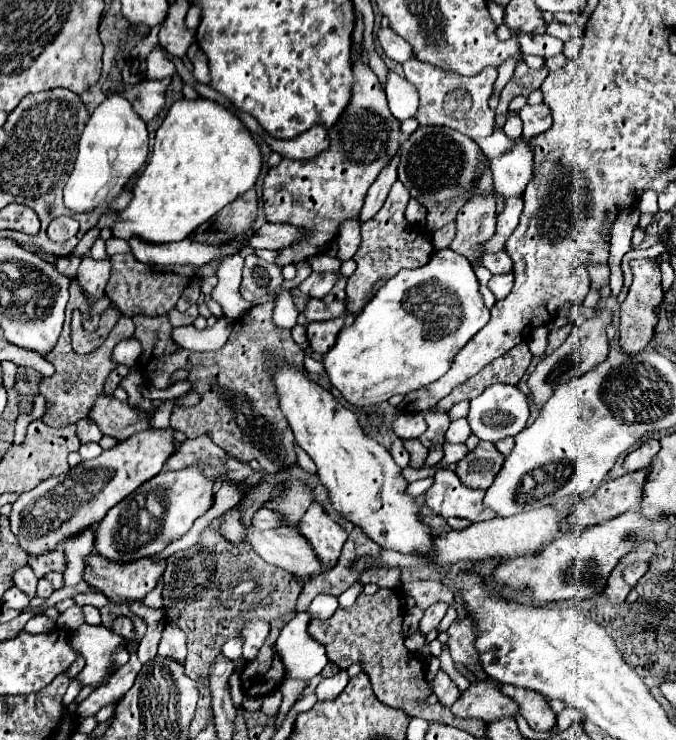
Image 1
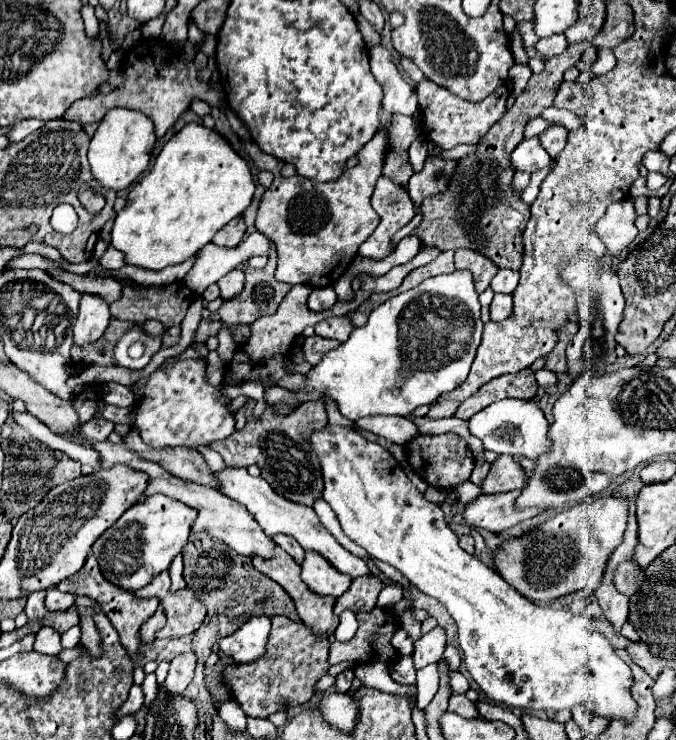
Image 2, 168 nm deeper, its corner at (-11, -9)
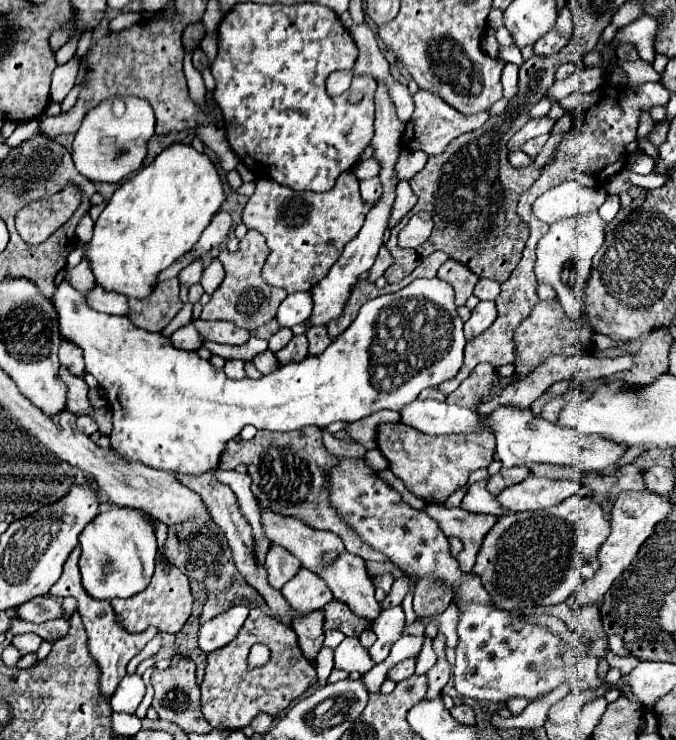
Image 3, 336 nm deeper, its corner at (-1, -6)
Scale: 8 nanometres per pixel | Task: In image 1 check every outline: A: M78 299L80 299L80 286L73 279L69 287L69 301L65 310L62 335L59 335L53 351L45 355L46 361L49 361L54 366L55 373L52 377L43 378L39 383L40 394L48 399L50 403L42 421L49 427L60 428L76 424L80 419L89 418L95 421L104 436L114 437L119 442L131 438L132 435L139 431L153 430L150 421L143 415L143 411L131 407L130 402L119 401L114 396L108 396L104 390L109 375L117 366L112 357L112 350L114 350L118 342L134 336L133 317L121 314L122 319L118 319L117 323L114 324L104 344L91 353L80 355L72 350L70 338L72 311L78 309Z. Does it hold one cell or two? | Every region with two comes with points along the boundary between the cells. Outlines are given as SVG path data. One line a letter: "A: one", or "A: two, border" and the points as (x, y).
A: two, border (104, 394), (95, 402), (88, 414), (89, 417)

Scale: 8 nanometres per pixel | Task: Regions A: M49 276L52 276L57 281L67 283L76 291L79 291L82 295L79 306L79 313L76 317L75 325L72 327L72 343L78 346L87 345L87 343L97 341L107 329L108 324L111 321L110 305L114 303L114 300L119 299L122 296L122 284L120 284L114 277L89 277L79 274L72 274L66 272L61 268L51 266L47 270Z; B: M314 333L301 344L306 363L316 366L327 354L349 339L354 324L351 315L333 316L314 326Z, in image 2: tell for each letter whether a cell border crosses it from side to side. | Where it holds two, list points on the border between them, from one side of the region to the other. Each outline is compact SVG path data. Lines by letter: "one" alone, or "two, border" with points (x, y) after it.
A: two, border (82, 295), (97, 294), (109, 305)
B: two, border (315, 334), (328, 338), (341, 342)

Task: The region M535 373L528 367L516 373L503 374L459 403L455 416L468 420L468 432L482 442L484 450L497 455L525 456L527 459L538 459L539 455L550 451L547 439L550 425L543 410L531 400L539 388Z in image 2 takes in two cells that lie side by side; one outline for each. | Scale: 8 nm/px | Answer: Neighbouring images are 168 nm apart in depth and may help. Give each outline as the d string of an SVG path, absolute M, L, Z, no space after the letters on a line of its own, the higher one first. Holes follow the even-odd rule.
M525 368L516 373L503 374L484 384L479 391L467 400L459 403L455 416L463 420L468 420L480 410L484 410L497 400L506 398L531 400L537 394L537 380L531 368Z
M506 398L497 400L471 416L468 421L468 432L482 442L484 450L490 450L497 455L538 459L539 455L550 451L547 439L550 425L545 418L543 410L533 400Z

